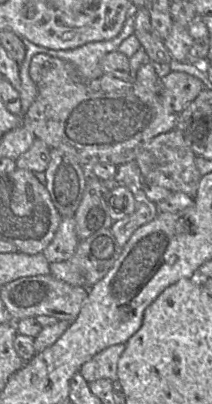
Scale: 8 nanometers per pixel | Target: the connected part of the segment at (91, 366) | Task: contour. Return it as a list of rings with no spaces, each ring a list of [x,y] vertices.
[[[117,344],[104,349],[85,363],[79,372],[88,383],[99,379],[108,379],[115,382],[118,380],[118,361],[125,347],[125,344]]]

